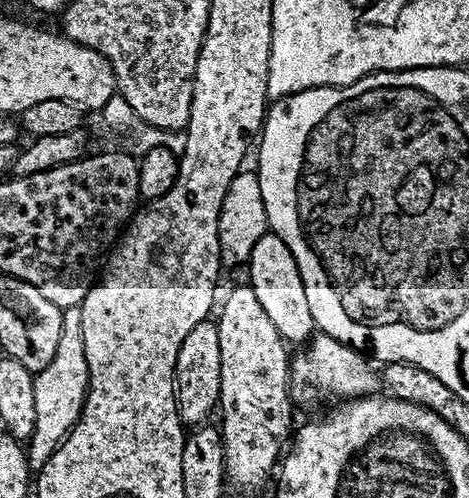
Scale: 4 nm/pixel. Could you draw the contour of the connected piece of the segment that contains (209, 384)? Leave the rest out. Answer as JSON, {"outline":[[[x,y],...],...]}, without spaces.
{"outline":[[[207,319],[196,323],[176,355],[174,368],[174,398],[178,404],[178,417],[183,426],[197,427],[211,420],[210,412],[219,408],[220,402],[220,331],[218,322]]]}

